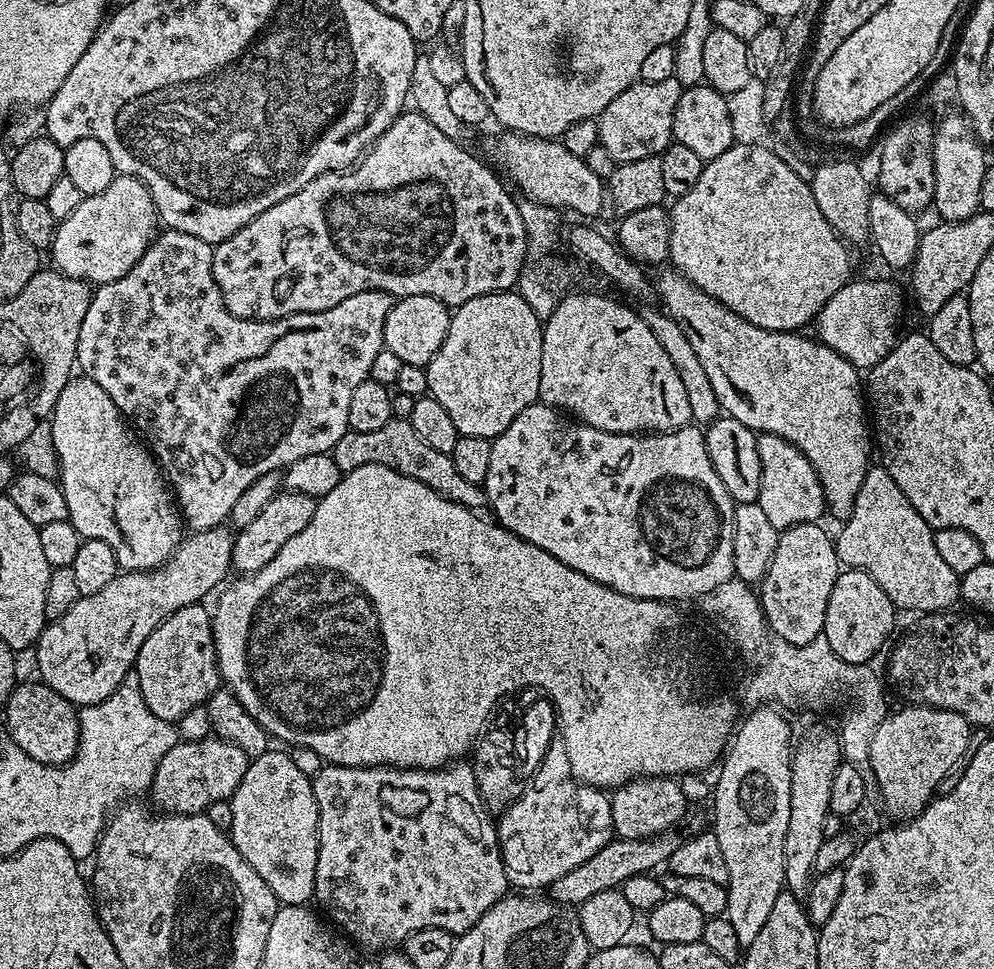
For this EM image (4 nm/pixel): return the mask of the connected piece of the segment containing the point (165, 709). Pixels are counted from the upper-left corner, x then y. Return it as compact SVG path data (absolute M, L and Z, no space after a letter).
M199 603L174 610L174 614L163 620L154 634L142 642L142 650L138 650L134 675L138 678L138 686L142 686L142 698L146 698L146 706L150 706L150 710L154 710L154 714L163 720L179 722L188 711L207 705L211 696L221 687L220 667L212 633L212 612L204 607L203 603Z

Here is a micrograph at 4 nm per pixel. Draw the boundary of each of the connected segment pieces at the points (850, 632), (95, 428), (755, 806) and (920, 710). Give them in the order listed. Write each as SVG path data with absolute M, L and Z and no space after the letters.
M855 570L841 571L830 602L826 606L826 622L823 634L830 642L831 649L843 662L867 664L875 661L876 651L888 640L888 635L896 628L898 610L886 598L886 590L870 578L870 574Z
M83 374L73 375L67 386L62 390L62 394L58 394L58 402L52 411L50 423L54 434L54 450L58 454L58 462L60 463L58 483L62 494L66 498L68 520L76 527L81 538L106 542L106 546L110 546L114 550L114 558L117 565L126 572L151 572L152 569L159 568L161 564L168 561L182 539L182 531L180 532L180 528L182 529L182 517L176 503L176 497L160 465L157 464L156 457L141 443L137 433L133 431L128 421L121 416L118 406L114 406L110 394L106 394L106 390L102 390L102 386L98 386L98 382L94 382L89 376Z
M761 706L755 709L751 715L753 716L749 720L744 721L743 719L739 723L738 729L735 731L722 757L722 763L719 765L719 768L721 767L720 773L716 776L716 789L712 792L712 824L710 824L711 832L718 838L718 846L722 850L722 859L726 862L726 874L728 875L726 885L728 889L728 910L726 918L730 922L730 926L734 926L734 934L738 934L738 942L741 946L747 946L750 942L754 942L754 938L758 938L762 925L766 923L766 917L770 915L770 909L774 906L774 902L778 902L778 894L785 891L786 888L782 846L786 846L786 830L790 826L790 784L792 783L792 757L794 755L792 728L788 725L786 718L788 716L779 707Z
M925 704L900 707L904 708L898 709L897 712L889 711L875 731L874 740L870 742L870 765L878 782L880 799L883 806L888 807L889 814L911 818L932 803L939 783L965 759L969 751L968 739L971 738L972 732L974 733L974 728L966 718L962 718L962 714L954 714L950 710L928 708Z

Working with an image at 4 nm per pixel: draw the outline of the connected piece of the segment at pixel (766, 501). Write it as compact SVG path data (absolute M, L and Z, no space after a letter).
M774 434L757 435L756 441L762 462L762 490L758 502L767 520L777 530L817 523L821 519L819 516L825 515L826 505L822 482L814 466L810 466L810 458L806 458L798 446L786 442L786 438L778 438Z

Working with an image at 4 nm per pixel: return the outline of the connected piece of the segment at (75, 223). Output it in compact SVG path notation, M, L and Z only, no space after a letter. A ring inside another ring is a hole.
M118 174L102 194L84 197L70 218L57 223L50 255L55 271L99 286L126 275L157 235L158 215L148 188L138 178Z

